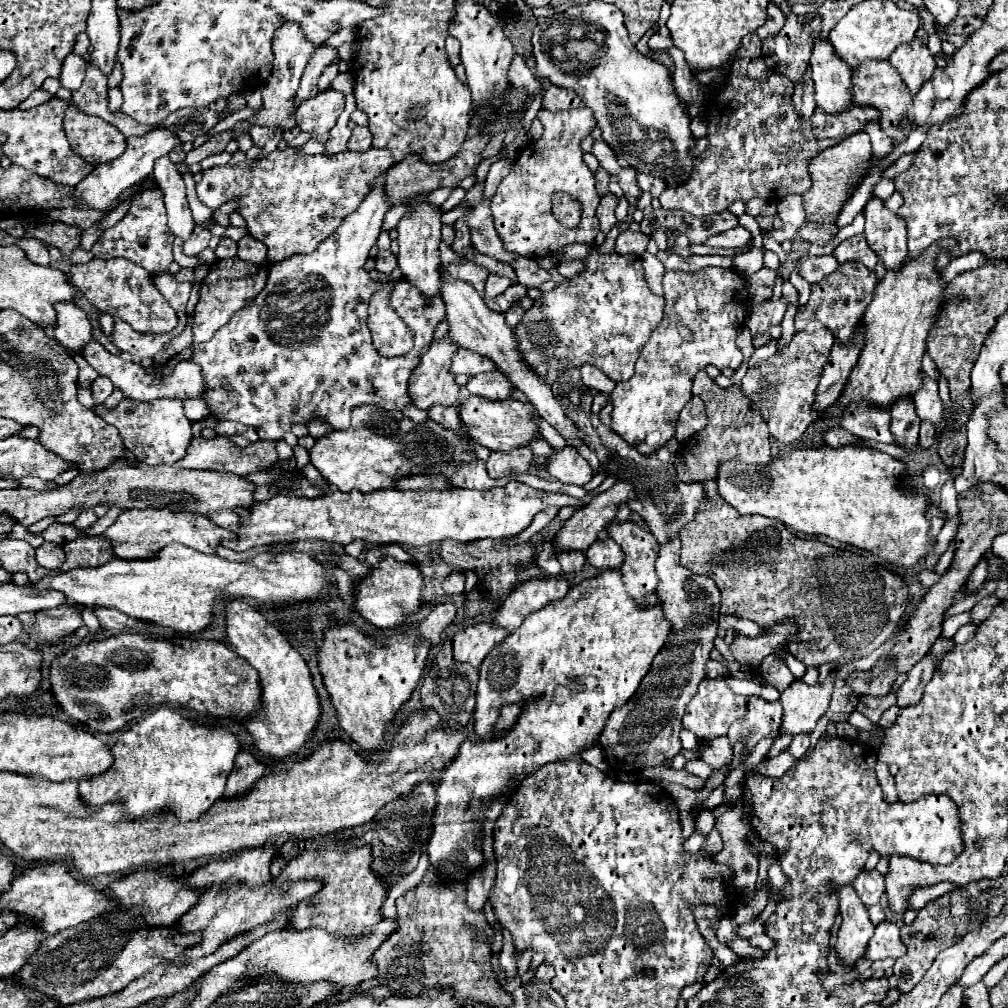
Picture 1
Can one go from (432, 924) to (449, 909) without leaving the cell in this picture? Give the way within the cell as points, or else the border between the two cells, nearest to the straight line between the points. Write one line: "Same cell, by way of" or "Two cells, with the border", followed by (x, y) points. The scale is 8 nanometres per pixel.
Same cell, by way of (440, 923)

